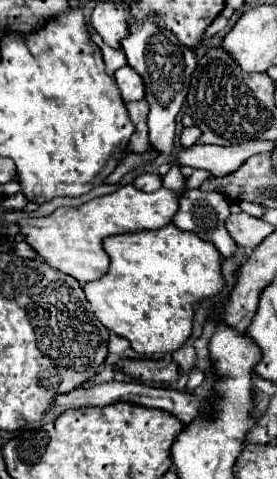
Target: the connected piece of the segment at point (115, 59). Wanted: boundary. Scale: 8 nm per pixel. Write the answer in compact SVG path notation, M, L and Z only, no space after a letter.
M86 20L86 24L88 24L88 32L90 32L92 42L102 50L102 58L104 58L104 64L106 64L106 74L108 74L110 78L114 78L114 72L116 72L118 68L126 66L126 54L124 54L122 50L114 50L114 48L110 48L108 44L104 44L104 40L92 30L92 26L90 26L88 20Z

